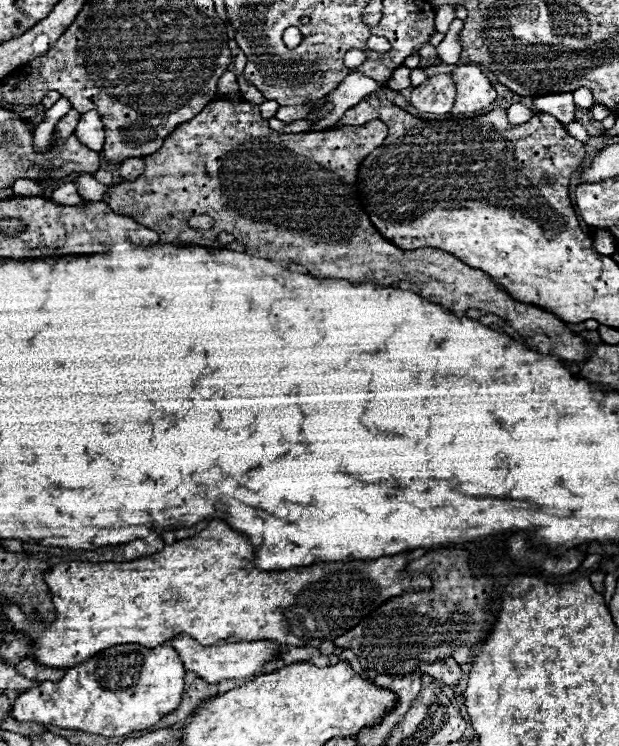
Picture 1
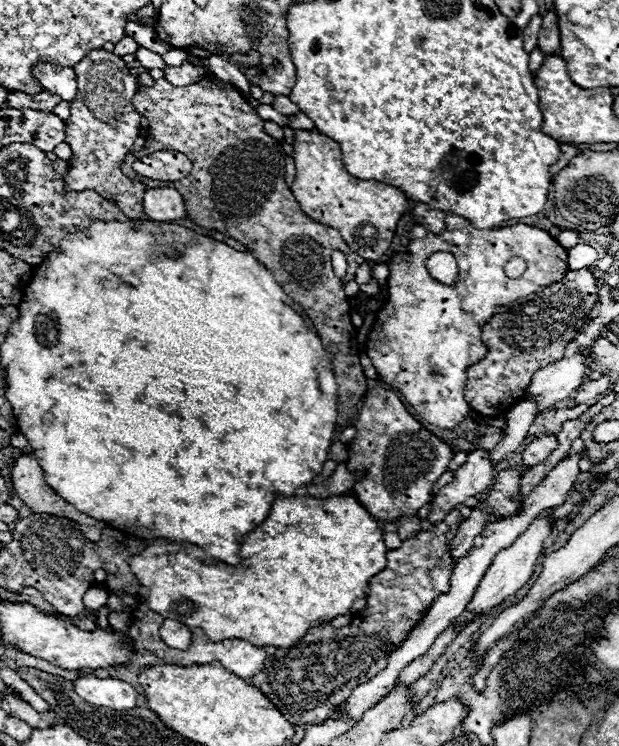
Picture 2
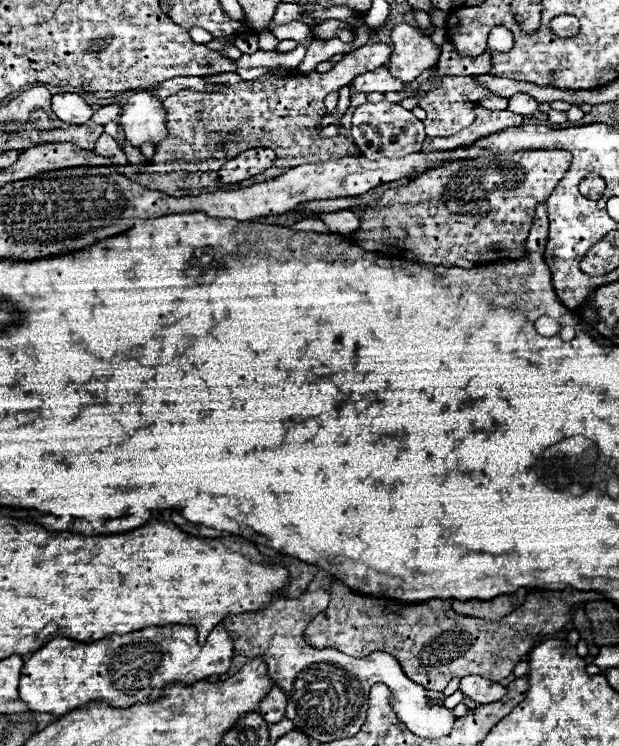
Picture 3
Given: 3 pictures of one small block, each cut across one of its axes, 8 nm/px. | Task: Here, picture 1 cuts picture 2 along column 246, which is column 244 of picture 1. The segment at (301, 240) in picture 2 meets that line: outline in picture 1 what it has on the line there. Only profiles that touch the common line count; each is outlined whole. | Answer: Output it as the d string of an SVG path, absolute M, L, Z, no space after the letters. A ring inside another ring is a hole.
M214 100L192 120L180 124L166 138L164 146L158 152L144 156L146 170L138 180L110 186L104 194L104 202L114 212L130 216L138 224L156 230L160 236L160 244L212 246L220 232L230 232L240 244L244 244L246 252L256 258L280 262L282 266L294 262L304 266L310 276L322 280L348 280L352 284L368 280L382 286L390 286L402 280L412 282L420 286L422 298L430 300L432 304L440 304L448 312L454 312L458 318L462 318L470 308L476 308L482 314L496 314L508 320L512 328L516 328L518 334L526 340L526 344L530 348L536 348L540 354L554 352L564 362L584 360L588 354L584 340L574 336L558 316L538 306L512 300L508 292L494 286L490 276L462 264L458 258L442 250L400 250L376 232L356 198L356 172L360 162L374 148L378 148L386 136L386 124L380 120L324 132L280 134L270 130L268 120L260 116L260 106L252 106L248 102L234 104L232 100ZM194 214L208 214L214 218L212 234L200 234L198 230L192 230L188 226L188 220Z

